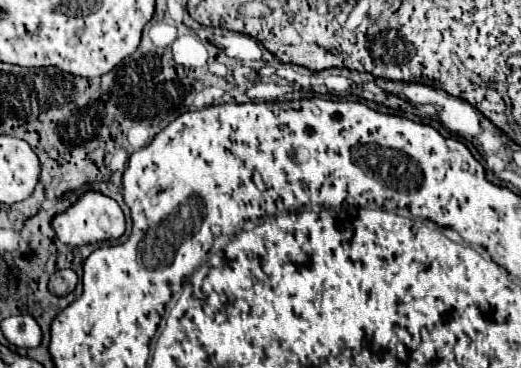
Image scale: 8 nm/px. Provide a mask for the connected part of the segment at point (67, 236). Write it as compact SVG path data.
M87 192L83 194L77 204L73 204L67 212L53 218L53 228L63 244L69 246L85 246L85 244L97 244L97 242L111 242L123 236L125 232L125 216L119 204L113 198L107 198L99 192Z

